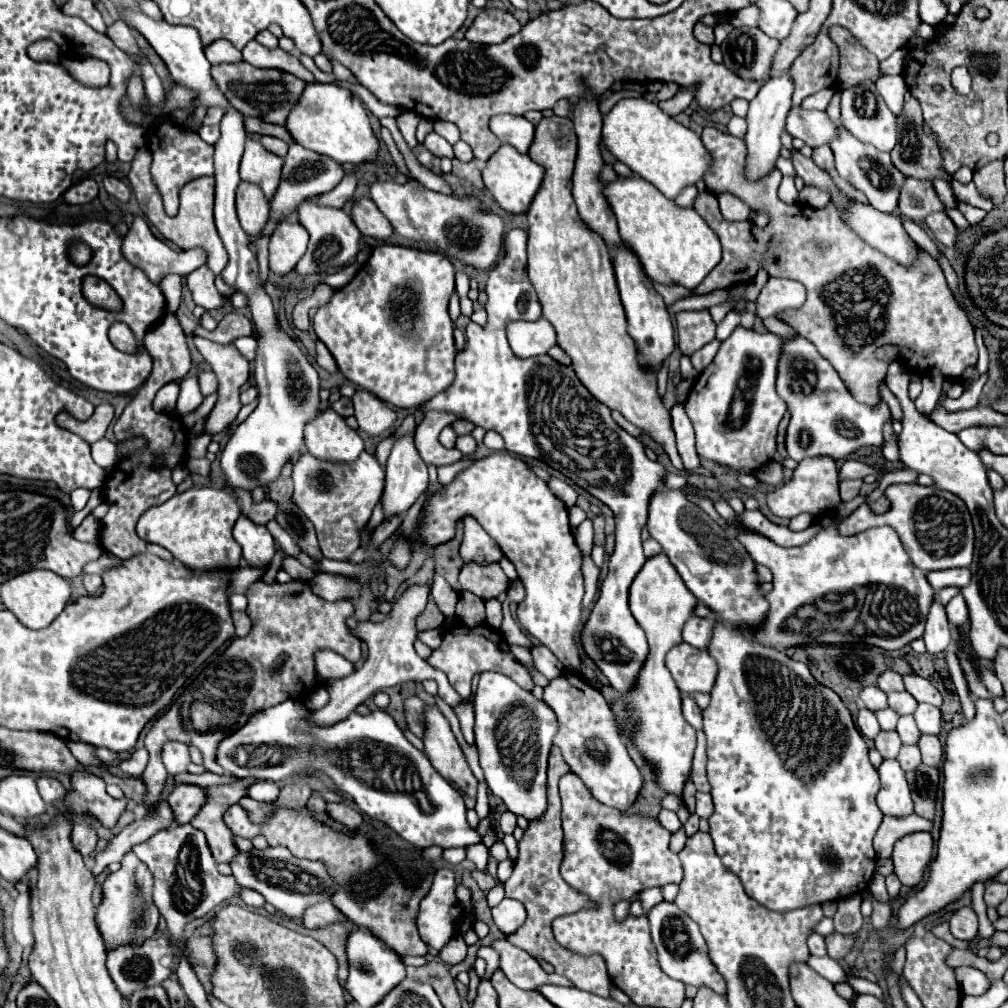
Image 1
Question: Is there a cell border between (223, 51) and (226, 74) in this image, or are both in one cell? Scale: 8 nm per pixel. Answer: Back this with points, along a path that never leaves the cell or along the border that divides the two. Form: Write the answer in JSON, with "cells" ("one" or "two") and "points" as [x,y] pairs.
{"cells":"two","points":[[213,66],[220,65],[222,63],[239,63],[243,60]]}

